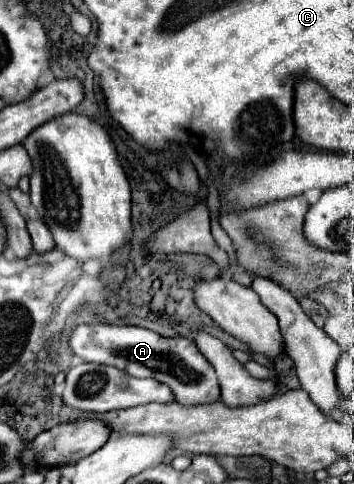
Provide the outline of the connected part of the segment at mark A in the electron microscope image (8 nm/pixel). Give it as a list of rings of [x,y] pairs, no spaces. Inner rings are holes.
[[[98,323],[78,325],[70,335],[70,347],[82,361],[112,365],[136,377],[158,379],[174,391],[176,401],[182,405],[202,405],[220,399],[220,383],[214,367],[196,349],[196,343],[186,337],[168,339],[144,327]]]

